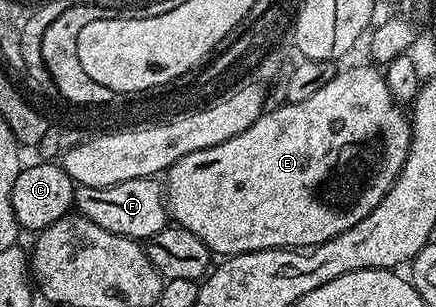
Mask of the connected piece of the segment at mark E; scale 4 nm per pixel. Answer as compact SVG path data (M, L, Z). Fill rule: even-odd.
M374 65L351 66L348 70L340 69L325 88L319 89L309 100L300 102L287 102L276 110L268 109L253 125L245 128L237 136L225 140L225 144L217 144L213 148L201 148L197 152L189 152L189 156L181 156L166 171L165 197L167 209L174 225L193 232L193 236L201 239L215 256L230 256L232 254L244 254L245 252L257 252L258 250L286 250L288 248L310 248L319 246L322 242L333 240L341 236L349 228L361 224L377 204L389 192L389 188L397 180L401 168L407 159L409 144L411 143L411 119L405 113L404 107L396 102L389 92L387 82L382 73Z

